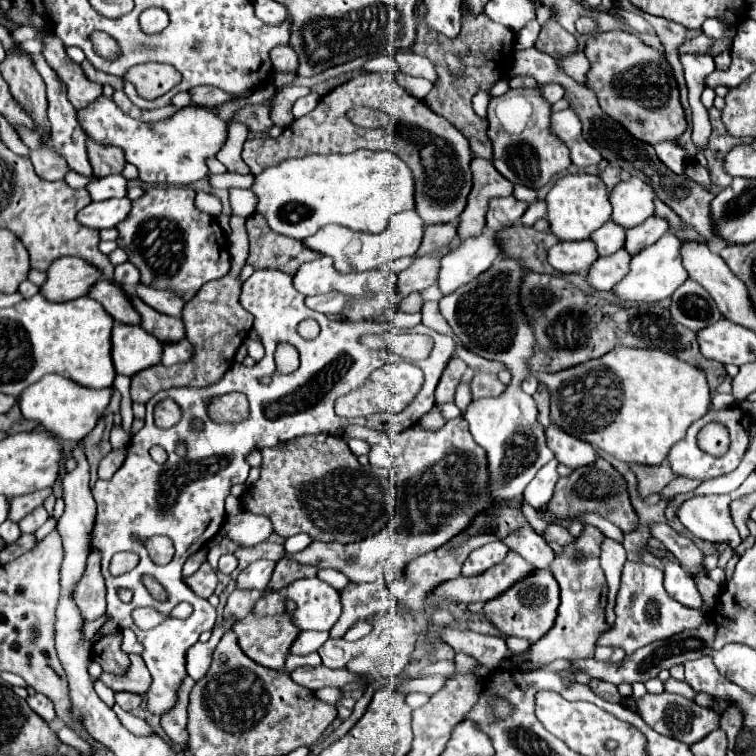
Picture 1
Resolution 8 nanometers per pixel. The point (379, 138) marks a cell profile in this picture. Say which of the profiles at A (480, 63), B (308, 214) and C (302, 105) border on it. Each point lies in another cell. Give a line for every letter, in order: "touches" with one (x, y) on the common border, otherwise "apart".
A: touches (451, 124)
B: touches (317, 154)
C: touches (310, 110)

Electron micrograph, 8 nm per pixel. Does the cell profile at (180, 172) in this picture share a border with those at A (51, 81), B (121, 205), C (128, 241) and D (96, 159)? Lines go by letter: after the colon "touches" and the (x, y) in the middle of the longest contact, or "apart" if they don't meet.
A: touches (80, 124)
B: apart
C: touches (167, 185)
D: touches (109, 145)

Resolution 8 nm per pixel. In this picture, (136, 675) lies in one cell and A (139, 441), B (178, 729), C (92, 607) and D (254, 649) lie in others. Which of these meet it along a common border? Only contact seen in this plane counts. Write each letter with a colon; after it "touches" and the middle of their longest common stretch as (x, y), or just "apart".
A: touches (149, 674)
B: apart
C: apart
D: apart

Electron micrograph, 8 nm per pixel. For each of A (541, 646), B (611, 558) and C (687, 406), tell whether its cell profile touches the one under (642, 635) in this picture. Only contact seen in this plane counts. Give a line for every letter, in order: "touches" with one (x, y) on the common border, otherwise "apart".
A: touches (602, 634)
B: touches (617, 593)
C: apart

